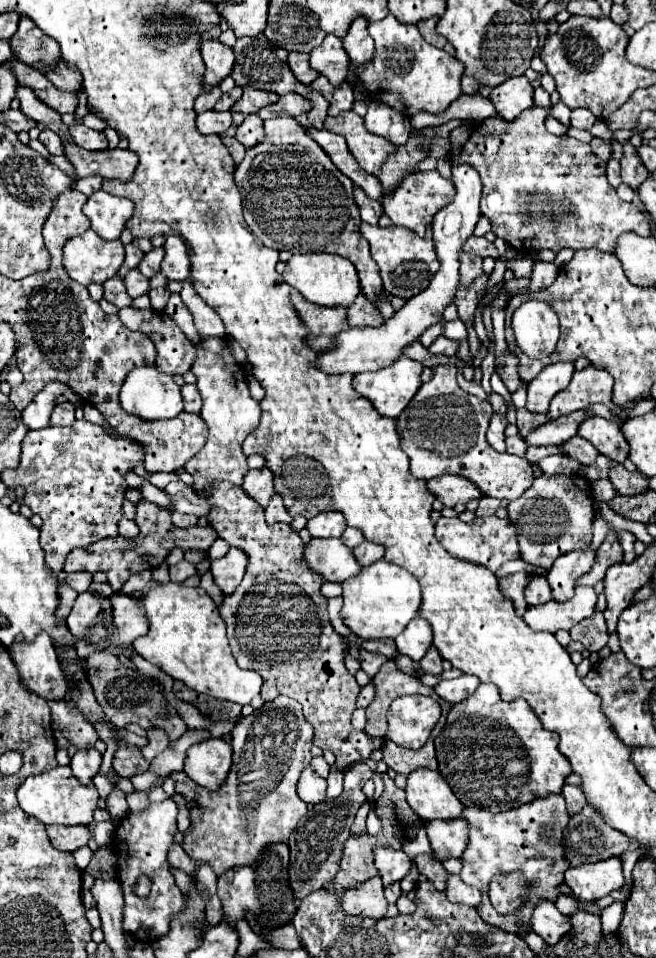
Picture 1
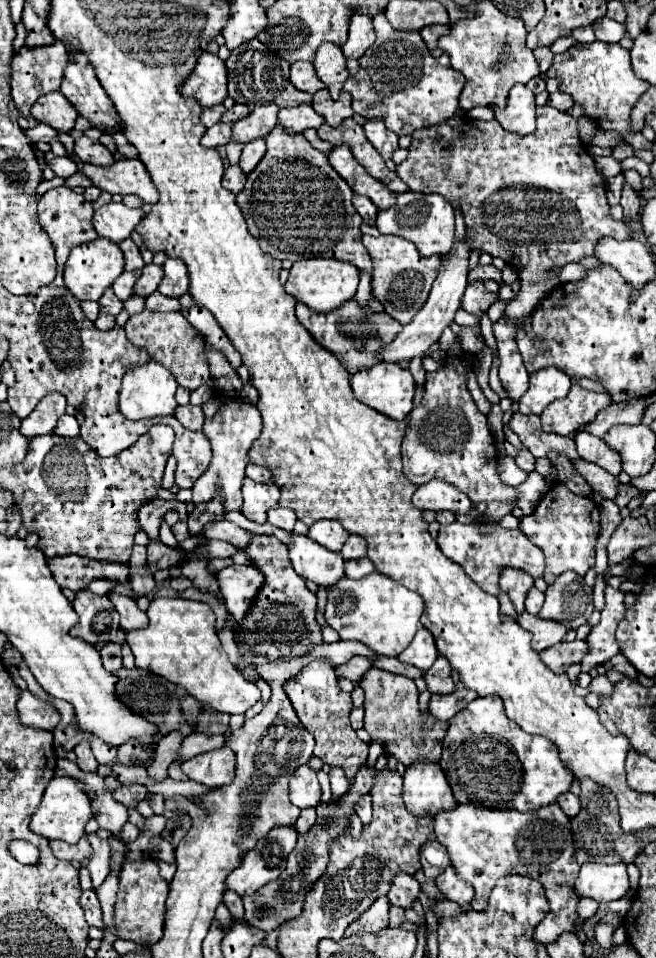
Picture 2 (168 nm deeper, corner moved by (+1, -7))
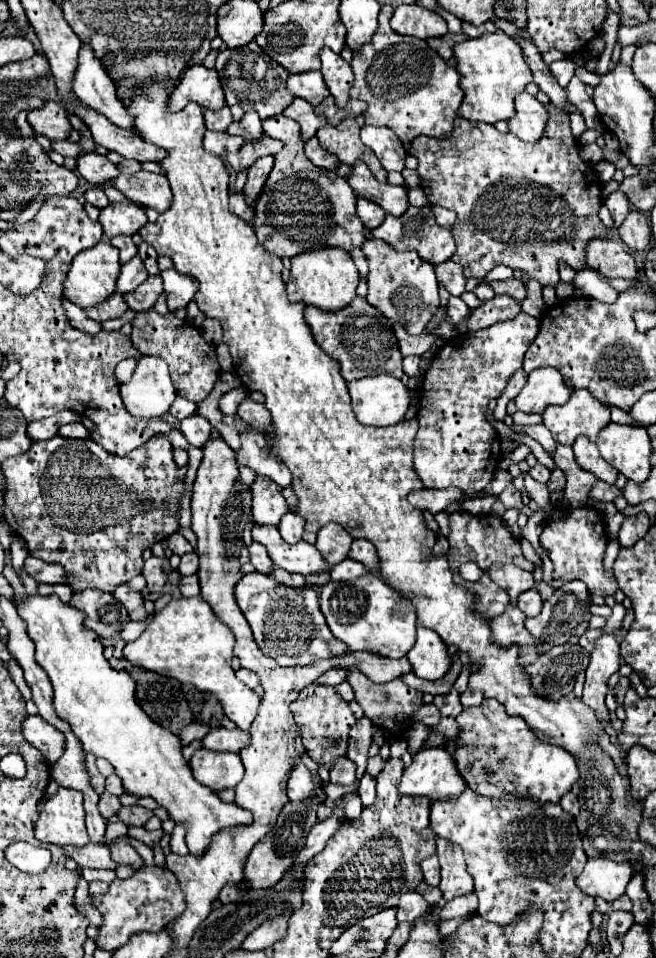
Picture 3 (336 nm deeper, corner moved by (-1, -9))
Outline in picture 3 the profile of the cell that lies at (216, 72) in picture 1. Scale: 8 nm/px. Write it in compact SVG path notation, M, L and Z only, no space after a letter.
M190 66L184 76L180 78L178 86L174 88L168 108L172 112L178 112L186 106L186 102L196 102L202 108L208 110L220 110L224 108L224 92L220 88L220 78L216 76L216 70L204 68L204 66Z

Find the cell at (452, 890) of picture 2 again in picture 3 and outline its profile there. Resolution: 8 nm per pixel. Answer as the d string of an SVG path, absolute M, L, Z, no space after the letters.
M442 838L436 840L436 846L438 846L436 854L440 858L440 868L442 868L442 880L438 888L442 890L444 900L452 900L456 896L470 894L474 890L474 880L466 872L462 850Z

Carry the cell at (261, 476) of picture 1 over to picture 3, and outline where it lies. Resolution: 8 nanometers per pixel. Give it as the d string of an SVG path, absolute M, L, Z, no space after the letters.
M256 476L252 484L252 516L260 526L276 526L280 518L288 512L288 504L276 486L266 476Z

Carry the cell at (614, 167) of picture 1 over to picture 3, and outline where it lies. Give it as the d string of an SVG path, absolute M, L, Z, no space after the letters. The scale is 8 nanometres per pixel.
M618 190L606 196L604 206L610 210L610 214L612 214L612 218L614 218L614 228L620 226L620 222L626 218L626 214L628 214L628 210L630 210L628 198L624 198L624 192L618 192Z

